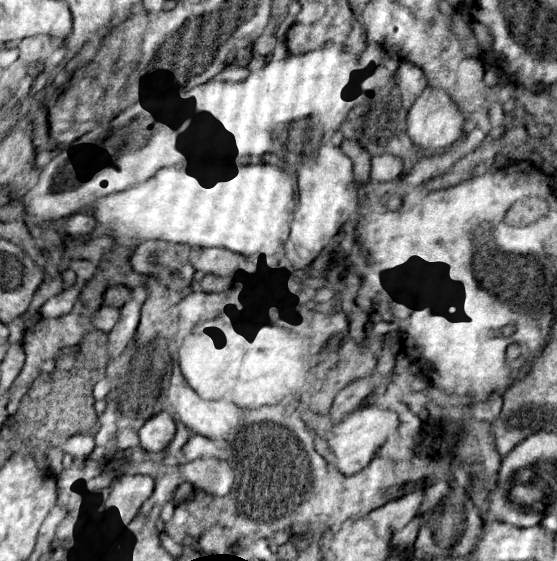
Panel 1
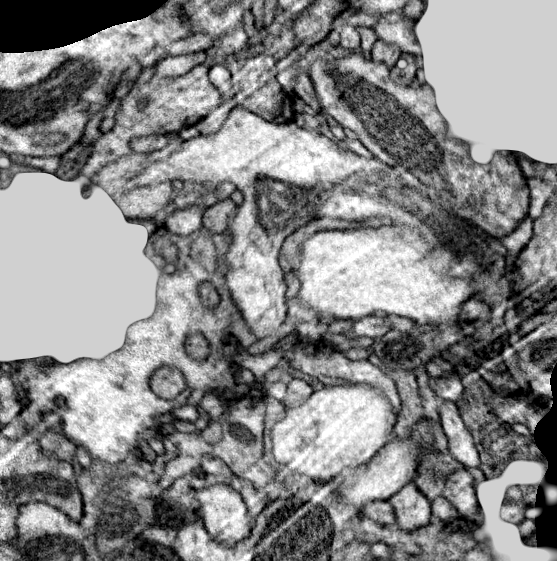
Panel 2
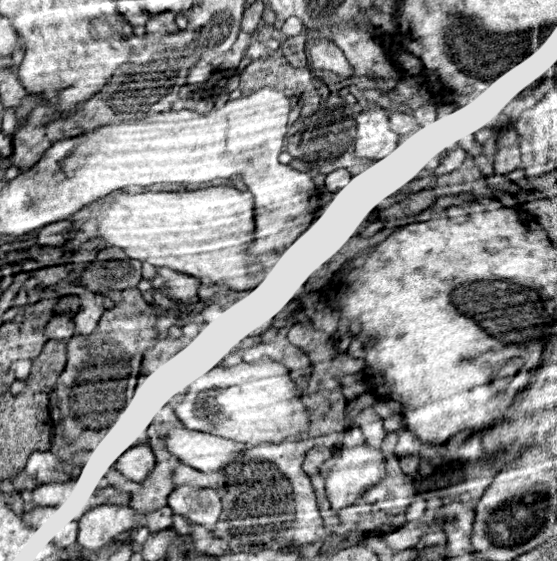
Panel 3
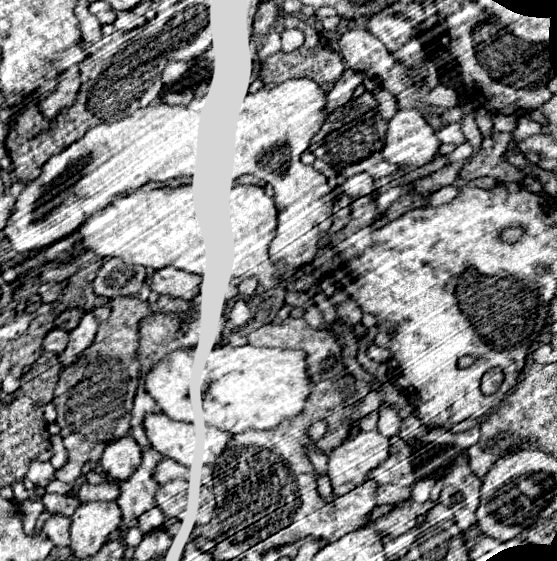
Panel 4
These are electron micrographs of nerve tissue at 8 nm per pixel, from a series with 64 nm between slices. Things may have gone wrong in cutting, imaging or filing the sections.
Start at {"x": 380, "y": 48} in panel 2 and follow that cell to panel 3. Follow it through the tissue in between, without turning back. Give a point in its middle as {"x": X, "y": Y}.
{"x": 156, "y": 30}

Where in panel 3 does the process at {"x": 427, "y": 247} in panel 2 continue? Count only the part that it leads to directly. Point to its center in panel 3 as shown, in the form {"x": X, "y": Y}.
{"x": 204, "y": 235}

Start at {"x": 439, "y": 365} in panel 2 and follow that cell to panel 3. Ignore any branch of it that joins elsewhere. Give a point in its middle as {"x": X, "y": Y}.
{"x": 69, "y": 304}

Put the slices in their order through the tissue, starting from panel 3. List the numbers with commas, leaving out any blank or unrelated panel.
3, 4, 1, 2

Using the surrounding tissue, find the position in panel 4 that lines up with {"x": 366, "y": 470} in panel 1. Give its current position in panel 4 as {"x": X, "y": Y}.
{"x": 358, "y": 490}

